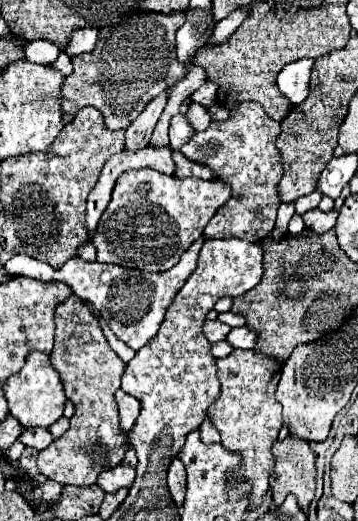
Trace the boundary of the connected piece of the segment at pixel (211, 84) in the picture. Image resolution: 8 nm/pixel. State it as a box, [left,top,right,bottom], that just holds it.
[190,79,218,107]

